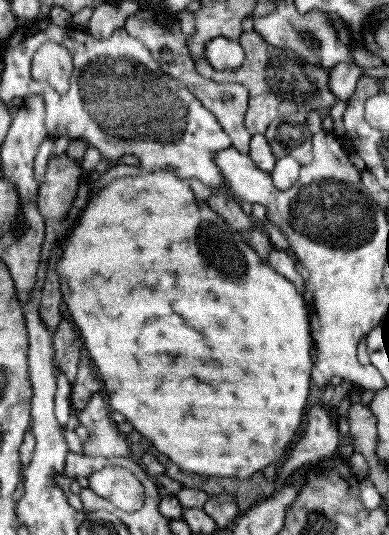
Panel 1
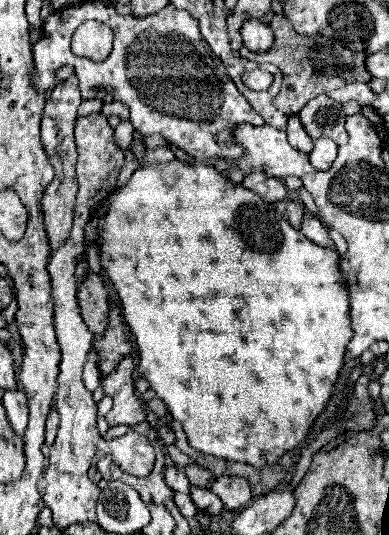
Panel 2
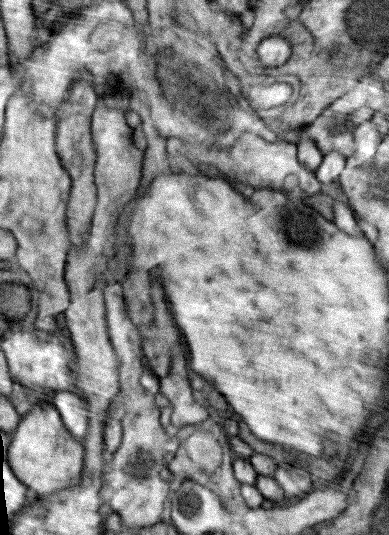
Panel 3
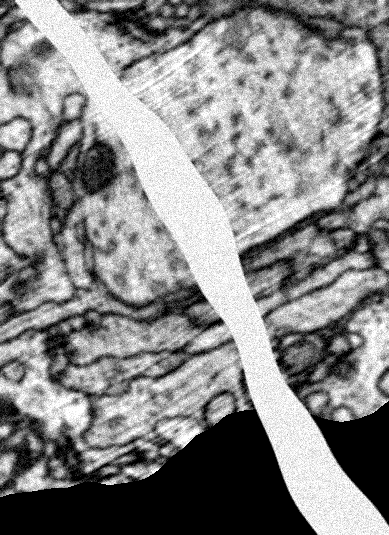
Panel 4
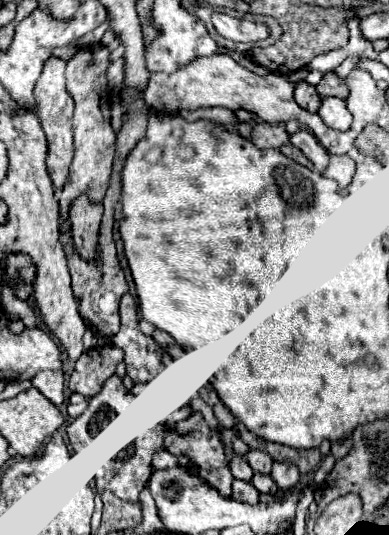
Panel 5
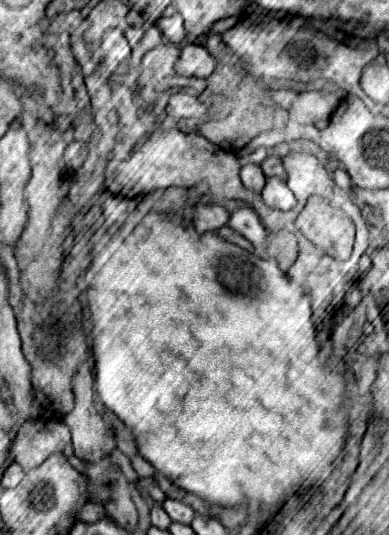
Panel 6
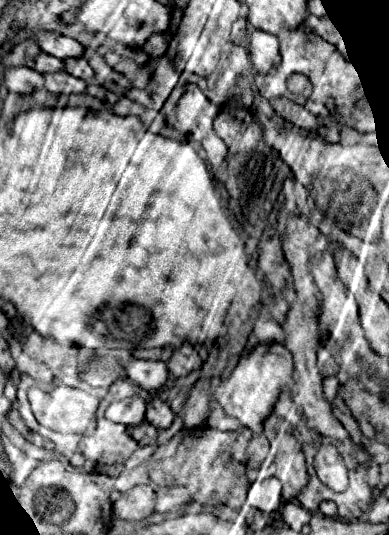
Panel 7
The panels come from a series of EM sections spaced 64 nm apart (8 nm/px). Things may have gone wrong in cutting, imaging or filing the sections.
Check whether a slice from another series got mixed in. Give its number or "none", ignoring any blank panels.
none

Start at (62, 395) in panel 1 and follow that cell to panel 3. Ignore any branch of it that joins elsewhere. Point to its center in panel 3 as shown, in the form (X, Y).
(150, 382)

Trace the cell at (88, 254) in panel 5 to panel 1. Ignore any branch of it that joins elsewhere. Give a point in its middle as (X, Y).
(66, 344)

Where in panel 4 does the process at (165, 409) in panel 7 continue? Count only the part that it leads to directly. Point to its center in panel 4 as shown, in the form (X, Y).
(9, 166)

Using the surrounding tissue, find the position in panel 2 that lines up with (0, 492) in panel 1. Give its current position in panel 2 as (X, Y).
(27, 472)

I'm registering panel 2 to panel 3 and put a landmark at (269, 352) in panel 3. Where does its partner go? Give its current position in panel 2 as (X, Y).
(217, 367)

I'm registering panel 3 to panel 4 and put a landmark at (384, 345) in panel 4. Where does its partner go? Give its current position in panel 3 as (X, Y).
(31, 365)

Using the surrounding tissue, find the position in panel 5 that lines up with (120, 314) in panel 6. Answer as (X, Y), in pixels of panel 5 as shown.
(161, 240)

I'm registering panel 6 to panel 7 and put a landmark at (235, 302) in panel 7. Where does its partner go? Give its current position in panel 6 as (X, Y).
(130, 243)

